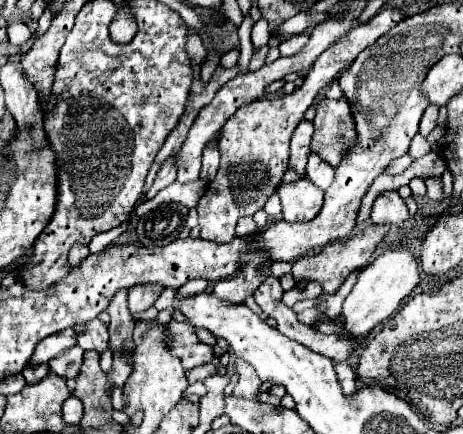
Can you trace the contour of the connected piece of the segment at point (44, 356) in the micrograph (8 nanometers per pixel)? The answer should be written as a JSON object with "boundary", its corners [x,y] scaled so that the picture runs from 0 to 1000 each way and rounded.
{"boundary":[[[138,758],[125,763],[121,772],[108,772],[99,781],[91,781],[78,795],[78,813],[69,823],[69,836],[104,836],[112,823],[121,823],[125,813],[151,804],[164,795],[164,767],[160,758]]]}

